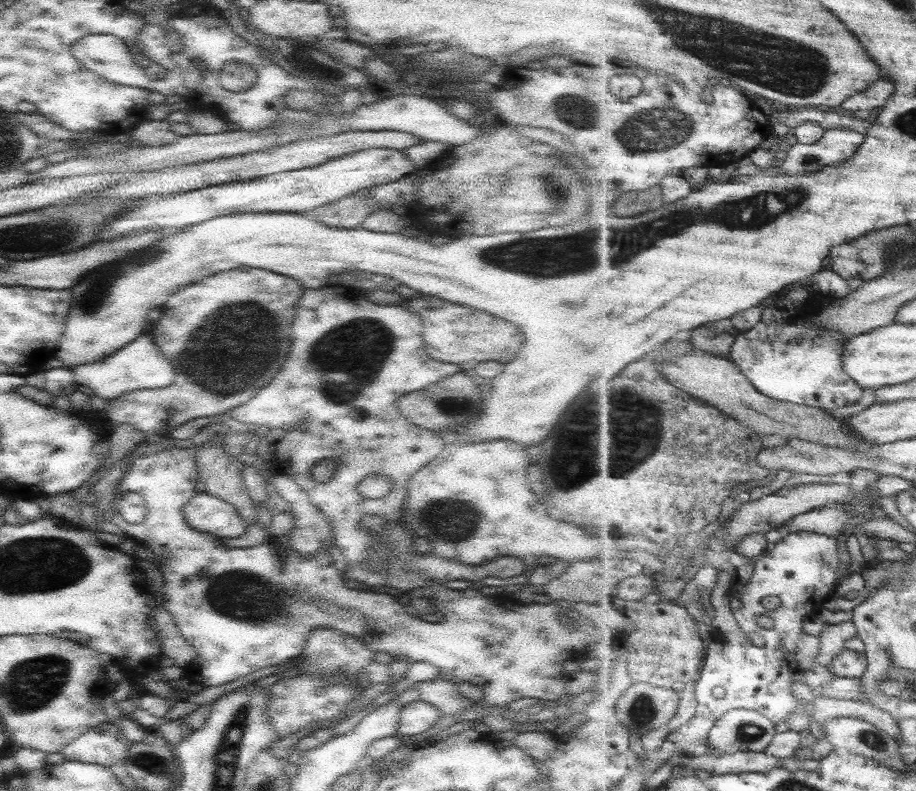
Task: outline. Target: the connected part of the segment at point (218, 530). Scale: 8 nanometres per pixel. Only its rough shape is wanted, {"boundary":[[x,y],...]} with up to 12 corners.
{"boundary":[[206,491],[185,504],[196,530],[220,539],[249,526],[233,504]]}

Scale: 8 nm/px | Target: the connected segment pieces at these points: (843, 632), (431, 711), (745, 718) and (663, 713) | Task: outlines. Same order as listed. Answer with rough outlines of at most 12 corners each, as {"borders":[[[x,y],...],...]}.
{"borders":[[[853,620],[827,625],[816,664],[830,667],[856,638]],[[423,700],[402,709],[398,737],[417,738],[442,711]],[[736,709],[717,722],[711,752],[764,752],[776,723]],[[636,683],[617,715],[637,740],[668,726],[681,693]]]}

